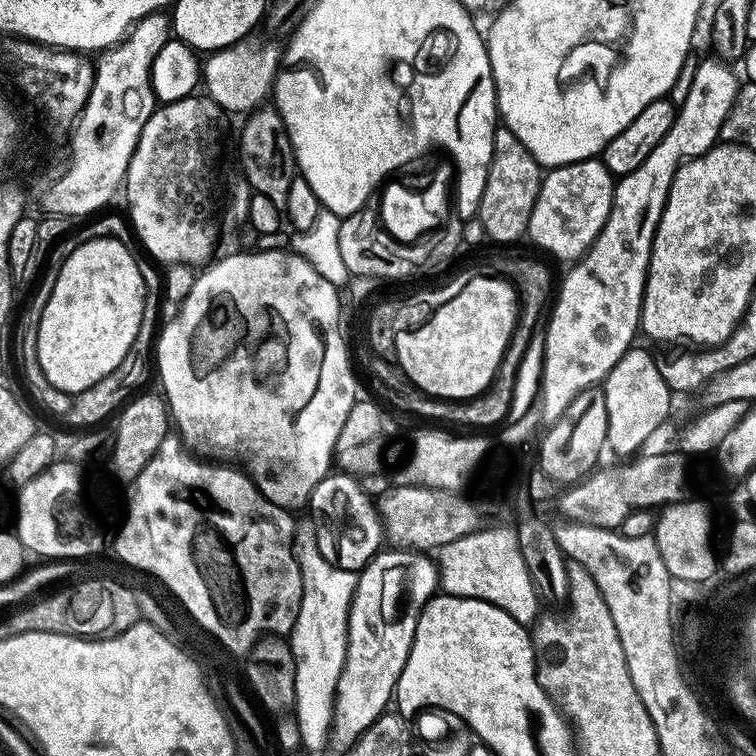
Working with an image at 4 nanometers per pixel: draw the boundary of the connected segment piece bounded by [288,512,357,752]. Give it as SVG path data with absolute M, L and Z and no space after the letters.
M306 513L293 519L293 552L302 574L303 590L298 618L288 641L295 660L294 715L300 728L301 747L305 751L322 752L331 732L338 678L345 665L349 608L356 589L357 573L342 570L326 559L318 548L319 523L316 524Z

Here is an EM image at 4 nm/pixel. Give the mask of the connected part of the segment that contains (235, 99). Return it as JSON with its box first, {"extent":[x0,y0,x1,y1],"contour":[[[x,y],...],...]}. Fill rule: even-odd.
{"extent":[202,34,282,114],"contour":[[[260,34],[232,44],[221,52],[213,52],[202,64],[202,88],[225,113],[251,114],[271,97],[276,77],[282,68],[281,45],[267,44]],[[265,99],[265,100],[264,100]]]}

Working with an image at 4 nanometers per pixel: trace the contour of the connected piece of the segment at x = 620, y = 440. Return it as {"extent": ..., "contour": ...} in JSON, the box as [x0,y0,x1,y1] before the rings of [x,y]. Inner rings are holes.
{"extent":[602,346,674,458],"contour":[[[639,346],[629,348],[626,354],[622,354],[622,358],[618,358],[614,370],[610,370],[602,382],[602,391],[608,415],[607,447],[613,448],[620,458],[639,453],[639,448],[663,426],[664,419],[672,412],[674,393],[666,386],[666,378],[662,378],[660,364],[646,349]]]}

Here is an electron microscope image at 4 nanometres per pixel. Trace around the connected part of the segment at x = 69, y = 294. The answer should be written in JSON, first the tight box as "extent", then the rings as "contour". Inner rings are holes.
{"extent":[34,236,146,394],"contour":[[[109,236],[84,238],[84,241],[61,262],[60,269],[55,269],[54,275],[56,281],[54,282],[54,290],[51,291],[49,302],[47,302],[45,310],[42,311],[42,318],[40,323],[38,323],[37,342],[34,349],[35,358],[41,367],[42,373],[46,376],[46,381],[50,382],[51,386],[57,387],[58,390],[71,394],[89,390],[90,386],[94,386],[96,382],[101,382],[102,379],[106,378],[122,362],[122,358],[126,357],[127,351],[133,345],[134,338],[138,335],[138,326],[142,326],[142,306],[146,298],[146,286],[142,282],[142,274],[138,271],[137,253],[135,251],[131,252],[132,250],[129,245],[118,242]]]}

